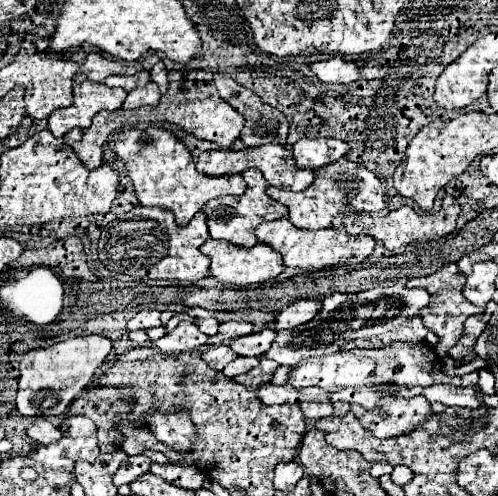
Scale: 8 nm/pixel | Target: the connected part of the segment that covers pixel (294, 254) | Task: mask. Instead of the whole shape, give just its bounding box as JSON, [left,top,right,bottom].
[255,219,369,269]

